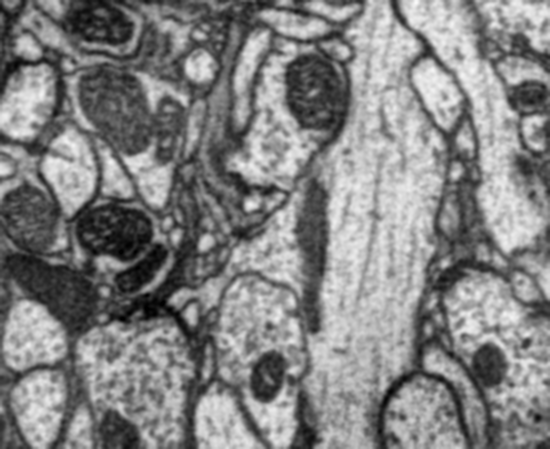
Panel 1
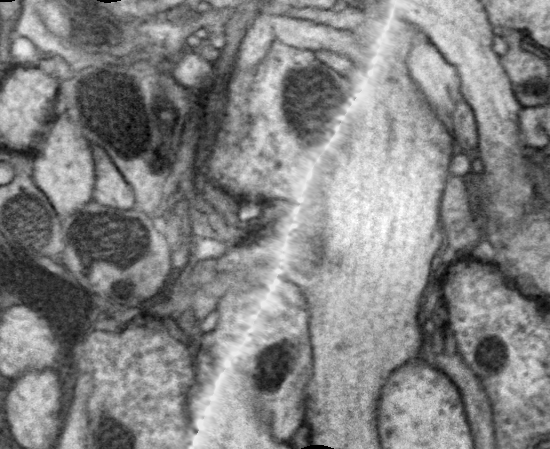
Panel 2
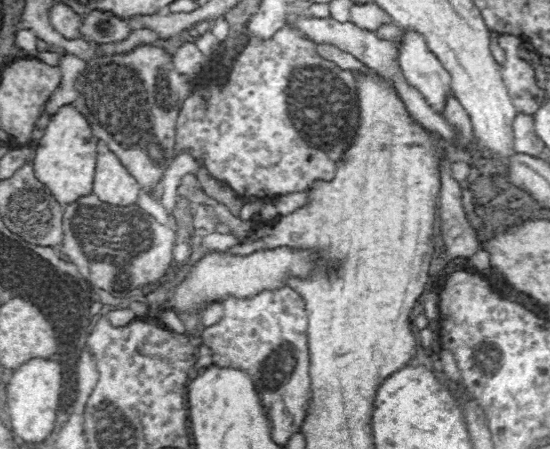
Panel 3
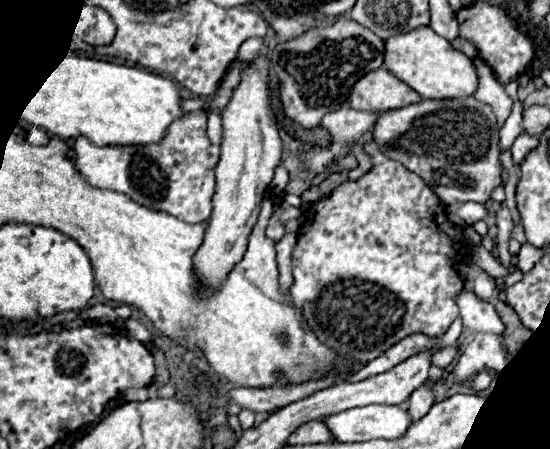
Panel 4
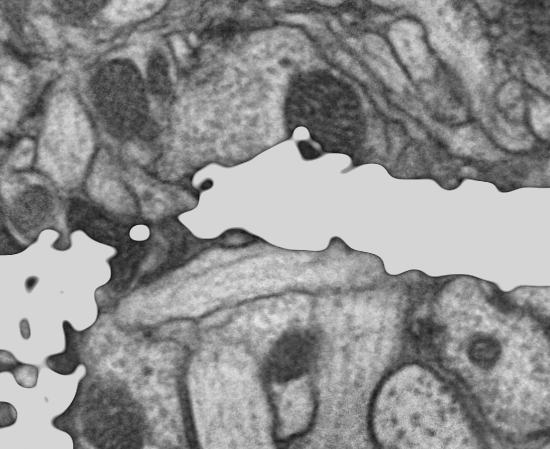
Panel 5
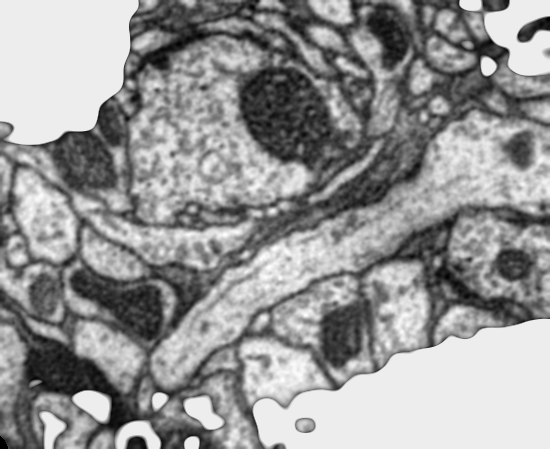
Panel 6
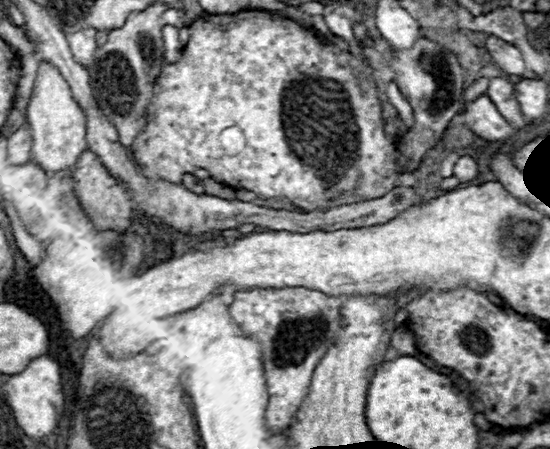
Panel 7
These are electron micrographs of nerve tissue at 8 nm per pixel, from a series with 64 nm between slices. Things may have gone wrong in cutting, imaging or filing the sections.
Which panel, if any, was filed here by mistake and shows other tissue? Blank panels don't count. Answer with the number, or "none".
none

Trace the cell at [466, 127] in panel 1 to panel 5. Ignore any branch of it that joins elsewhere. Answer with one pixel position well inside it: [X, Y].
[446, 98]

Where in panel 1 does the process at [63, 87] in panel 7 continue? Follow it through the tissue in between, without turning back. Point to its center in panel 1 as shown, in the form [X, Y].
[69, 166]

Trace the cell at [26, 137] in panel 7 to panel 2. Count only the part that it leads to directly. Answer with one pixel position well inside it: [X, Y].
[4, 174]

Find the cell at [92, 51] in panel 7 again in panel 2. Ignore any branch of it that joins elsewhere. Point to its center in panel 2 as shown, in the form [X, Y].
[59, 20]

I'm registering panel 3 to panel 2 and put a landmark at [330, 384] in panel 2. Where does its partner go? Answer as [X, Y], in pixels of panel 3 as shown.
[327, 391]

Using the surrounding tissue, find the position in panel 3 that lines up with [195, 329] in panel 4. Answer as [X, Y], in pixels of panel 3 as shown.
[403, 255]

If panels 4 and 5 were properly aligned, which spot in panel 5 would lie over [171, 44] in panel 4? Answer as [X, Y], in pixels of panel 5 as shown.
[153, 393]

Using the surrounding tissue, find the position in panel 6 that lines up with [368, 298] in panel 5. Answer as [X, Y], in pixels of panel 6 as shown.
[388, 259]

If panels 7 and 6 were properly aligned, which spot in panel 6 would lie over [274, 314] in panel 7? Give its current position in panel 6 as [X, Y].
[315, 313]

